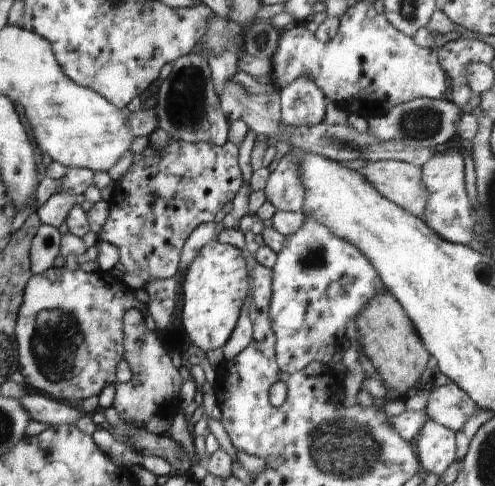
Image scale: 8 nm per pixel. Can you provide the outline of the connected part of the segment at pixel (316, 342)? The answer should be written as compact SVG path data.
M307 216L298 232L285 238L284 248L277 254L272 268L272 298L270 298L270 322L276 335L275 357L278 368L286 374L294 374L313 362L327 366L337 351L338 342L350 340L346 335L346 324L366 308L366 304L378 294L386 291L374 266L364 254L350 242L334 236L316 218Z

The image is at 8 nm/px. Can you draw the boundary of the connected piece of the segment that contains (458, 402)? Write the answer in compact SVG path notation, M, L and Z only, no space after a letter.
M457 384L435 387L430 392L426 414L429 419L458 432L466 420L476 412L476 403Z

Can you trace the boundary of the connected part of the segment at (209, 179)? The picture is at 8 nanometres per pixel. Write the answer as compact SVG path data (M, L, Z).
M170 140L164 148L146 147L142 154L134 156L134 162L127 172L115 183L116 192L110 201L110 214L98 236L118 248L124 267L134 276L152 282L152 279L172 278L179 268L180 252L190 233L200 224L216 220L216 214L224 204L232 202L240 192L243 176L238 166L239 145L226 141L222 146L205 142L189 143Z

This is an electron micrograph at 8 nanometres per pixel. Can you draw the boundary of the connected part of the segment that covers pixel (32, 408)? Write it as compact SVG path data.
M24 394L18 400L28 412L28 416L36 422L44 422L50 426L63 424L76 424L80 418L80 412L60 400L56 400L47 394Z

